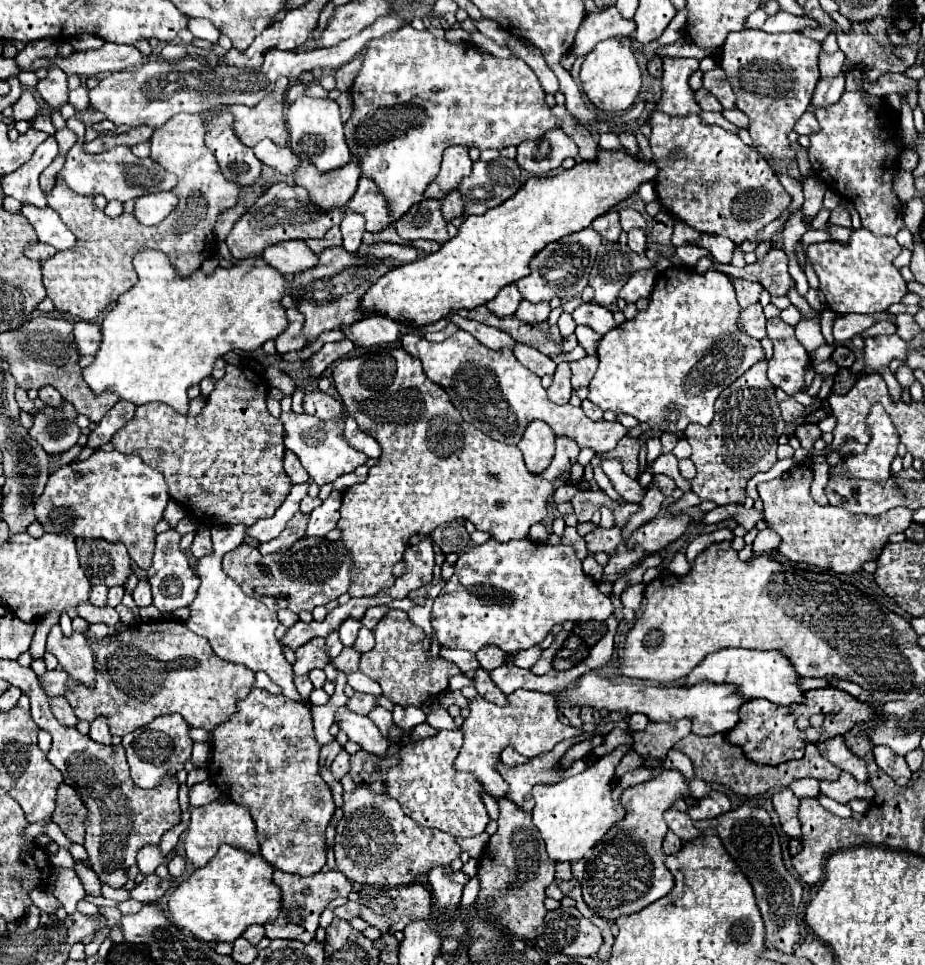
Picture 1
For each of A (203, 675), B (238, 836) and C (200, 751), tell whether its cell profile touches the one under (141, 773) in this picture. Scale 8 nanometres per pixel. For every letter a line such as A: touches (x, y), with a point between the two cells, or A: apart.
A: touches (160, 716)
B: apart
C: touches (191, 751)

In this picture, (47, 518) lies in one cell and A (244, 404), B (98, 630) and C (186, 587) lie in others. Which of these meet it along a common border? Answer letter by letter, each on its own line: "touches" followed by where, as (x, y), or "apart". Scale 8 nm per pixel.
A: touches (150, 467)
B: apart
C: touches (152, 552)

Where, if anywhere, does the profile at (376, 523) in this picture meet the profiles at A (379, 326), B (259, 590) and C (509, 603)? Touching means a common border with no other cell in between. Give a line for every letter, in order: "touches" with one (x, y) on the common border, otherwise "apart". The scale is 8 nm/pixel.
A: touches (379, 346)
B: touches (351, 560)
C: touches (508, 540)

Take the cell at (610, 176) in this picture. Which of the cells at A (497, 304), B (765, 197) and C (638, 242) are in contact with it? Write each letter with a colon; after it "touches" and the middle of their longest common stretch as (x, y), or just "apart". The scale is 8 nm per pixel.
A: touches (499, 290)
B: touches (657, 168)
C: apart

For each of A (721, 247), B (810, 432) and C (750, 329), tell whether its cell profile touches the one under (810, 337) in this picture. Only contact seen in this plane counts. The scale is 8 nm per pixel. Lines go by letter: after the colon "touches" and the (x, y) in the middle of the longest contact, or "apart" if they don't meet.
A: apart
B: apart
C: apart

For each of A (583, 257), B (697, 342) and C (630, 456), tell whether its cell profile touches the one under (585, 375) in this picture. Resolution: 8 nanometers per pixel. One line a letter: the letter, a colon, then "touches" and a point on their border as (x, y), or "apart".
A: apart
B: touches (595, 371)
C: apart

